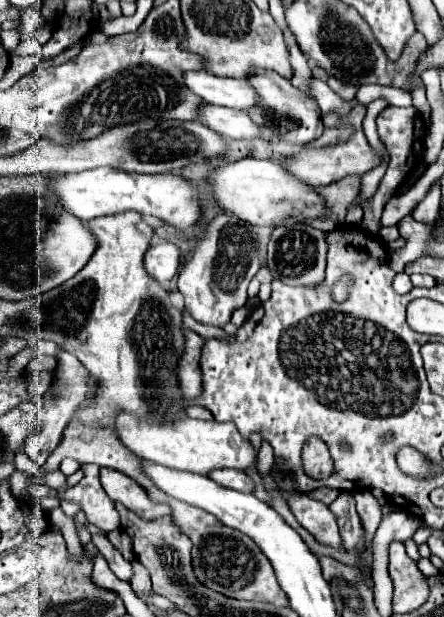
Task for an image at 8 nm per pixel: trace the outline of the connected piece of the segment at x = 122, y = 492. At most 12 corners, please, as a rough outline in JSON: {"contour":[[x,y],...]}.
{"contour":[[100,469],[100,481],[114,503],[142,519],[170,515],[146,489],[116,469]]}

